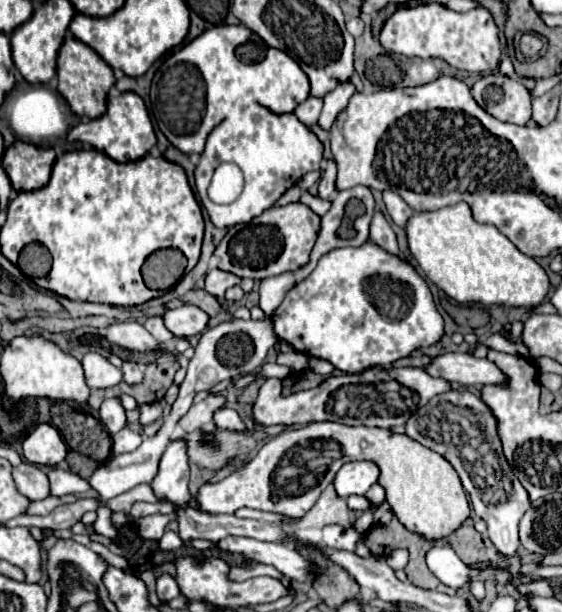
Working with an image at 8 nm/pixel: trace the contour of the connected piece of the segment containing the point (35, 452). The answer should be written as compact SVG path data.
M39 425L23 441L23 457L35 465L57 465L65 459L67 445L53 425Z

